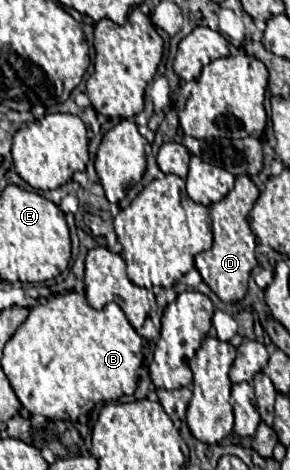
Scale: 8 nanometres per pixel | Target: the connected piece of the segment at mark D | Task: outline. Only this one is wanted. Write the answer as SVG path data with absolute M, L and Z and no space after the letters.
M239 175L235 177L235 187L221 201L209 207L213 221L213 245L211 249L195 255L195 267L201 273L203 281L211 287L211 291L217 293L217 297L225 303L243 299L243 295L247 293L251 269L257 265L255 259L257 239L247 223L247 215L253 209L257 197L259 197L259 189L255 187L255 183L247 175Z

